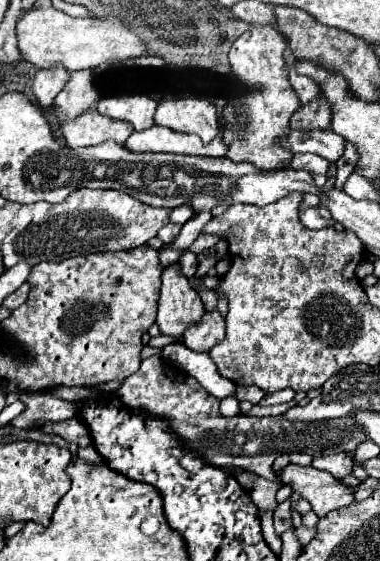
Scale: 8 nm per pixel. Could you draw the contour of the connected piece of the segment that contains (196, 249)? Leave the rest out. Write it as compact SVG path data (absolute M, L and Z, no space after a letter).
M199 235L195 241L193 241L193 245L189 247L195 255L199 255L199 253L203 253L205 249L211 249L215 243L219 241L219 237L213 237L213 235Z

